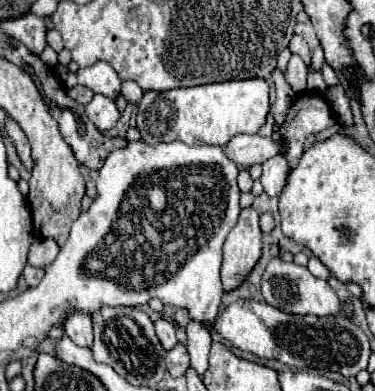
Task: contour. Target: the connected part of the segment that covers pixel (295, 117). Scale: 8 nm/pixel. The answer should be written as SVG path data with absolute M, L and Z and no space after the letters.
M303 94L293 102L285 124L281 126L281 134L289 140L287 162L291 168L297 166L297 160L303 154L305 138L329 128L329 124L335 124L335 114L323 96Z

